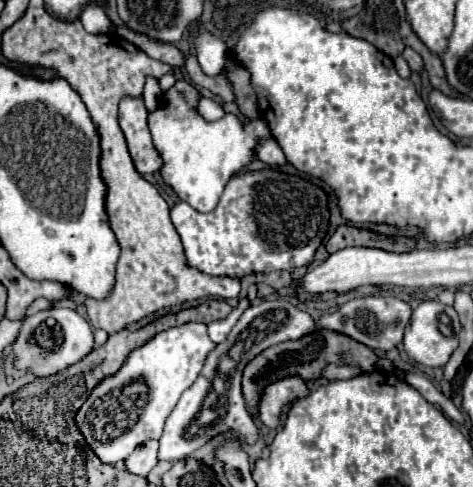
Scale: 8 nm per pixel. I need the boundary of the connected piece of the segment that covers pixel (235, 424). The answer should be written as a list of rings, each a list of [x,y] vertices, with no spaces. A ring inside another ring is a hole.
[[[268,300],[244,310],[244,314],[232,328],[226,342],[218,344],[216,350],[210,352],[206,368],[202,370],[198,380],[192,384],[192,388],[188,388],[182,394],[172,414],[166,418],[164,432],[158,438],[158,444],[160,444],[158,460],[174,460],[174,462],[184,460],[190,452],[206,444],[212,436],[226,430],[238,432],[250,444],[256,442],[258,432],[246,410],[242,390],[240,390],[244,366],[268,346],[284,342],[284,340],[298,340],[316,330],[318,328],[314,320],[310,318],[310,314],[298,310],[294,304],[286,300]]]

